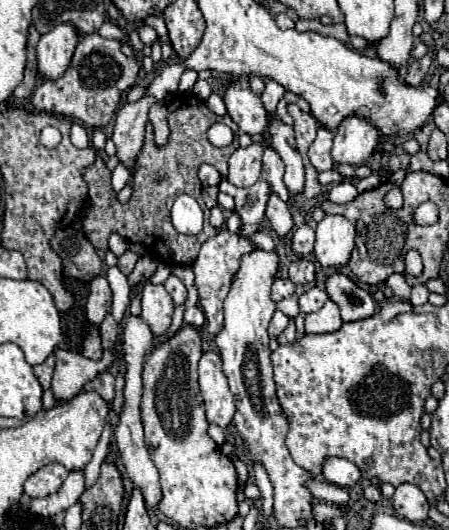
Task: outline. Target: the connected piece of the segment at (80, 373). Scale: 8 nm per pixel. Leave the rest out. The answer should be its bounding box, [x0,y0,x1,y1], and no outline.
[51,349,115,401]

